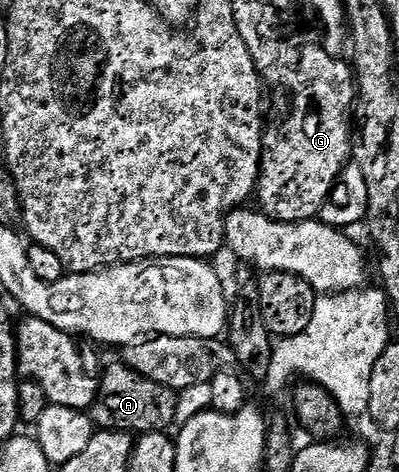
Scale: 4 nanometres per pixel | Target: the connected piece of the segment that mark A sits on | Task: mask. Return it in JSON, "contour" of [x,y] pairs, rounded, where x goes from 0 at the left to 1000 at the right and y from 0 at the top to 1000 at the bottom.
{"contour":[[[288,763],[248,809],[248,837],[223,867],[223,883],[248,911],[303,911],[348,924],[404,919],[441,900],[446,843],[441,828],[353,797],[341,784],[308,773],[306,765]]]}

